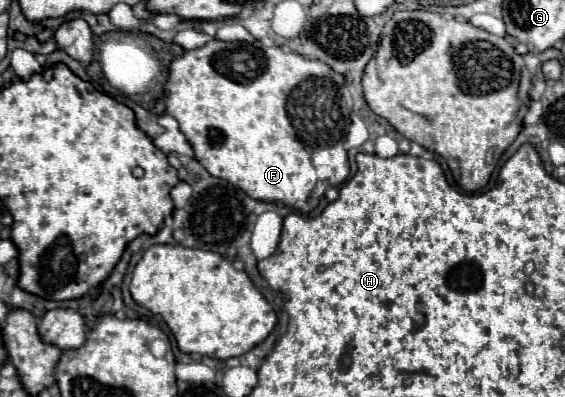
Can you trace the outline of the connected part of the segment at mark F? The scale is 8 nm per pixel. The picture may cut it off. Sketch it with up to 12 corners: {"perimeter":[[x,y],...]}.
{"perimeter":[[210,39],[170,63],[194,159],[310,213],[350,173],[342,75]]}

